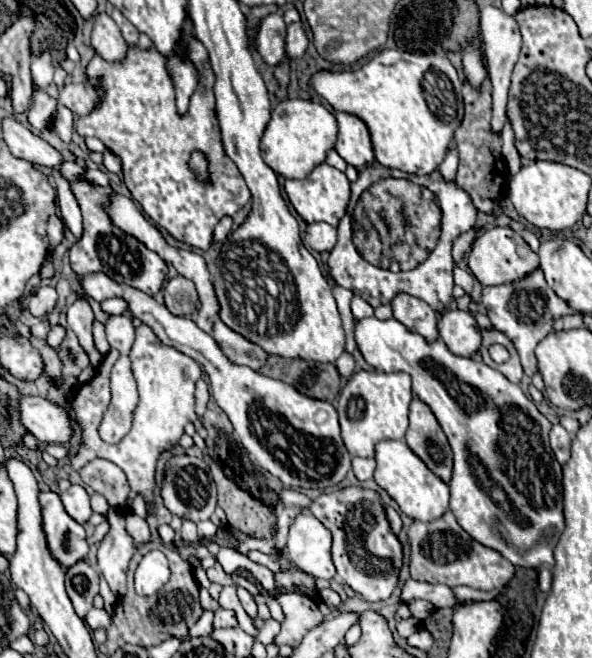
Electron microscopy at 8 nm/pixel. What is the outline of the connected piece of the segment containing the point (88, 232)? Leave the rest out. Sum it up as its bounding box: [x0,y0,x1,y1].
[70,183,168,295]

